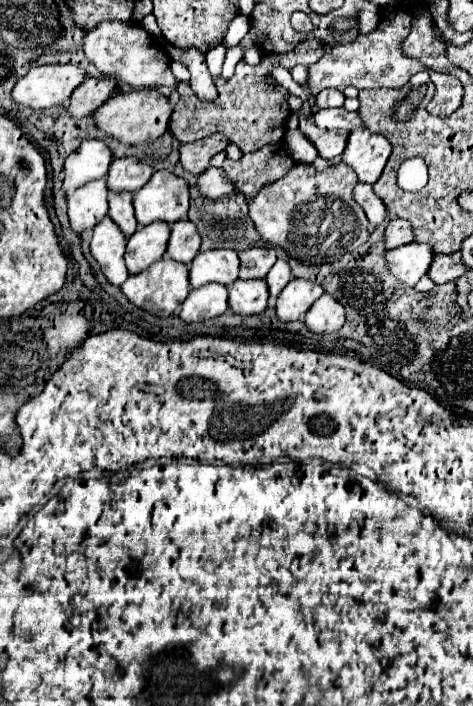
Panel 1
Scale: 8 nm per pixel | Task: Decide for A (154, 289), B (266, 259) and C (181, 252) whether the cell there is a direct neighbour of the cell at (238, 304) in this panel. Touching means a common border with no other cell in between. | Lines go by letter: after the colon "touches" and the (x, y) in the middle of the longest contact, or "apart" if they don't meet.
A: apart
B: touches (250, 279)
C: apart

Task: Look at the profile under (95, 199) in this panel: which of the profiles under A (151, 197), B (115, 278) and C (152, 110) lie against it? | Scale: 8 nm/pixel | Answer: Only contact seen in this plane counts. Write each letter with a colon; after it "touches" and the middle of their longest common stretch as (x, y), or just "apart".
A: apart
B: touches (99, 220)
C: apart

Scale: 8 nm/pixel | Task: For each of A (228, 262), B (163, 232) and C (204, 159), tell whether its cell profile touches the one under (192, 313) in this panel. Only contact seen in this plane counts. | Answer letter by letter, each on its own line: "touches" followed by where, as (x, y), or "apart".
A: touches (210, 283)
B: apart
C: apart

